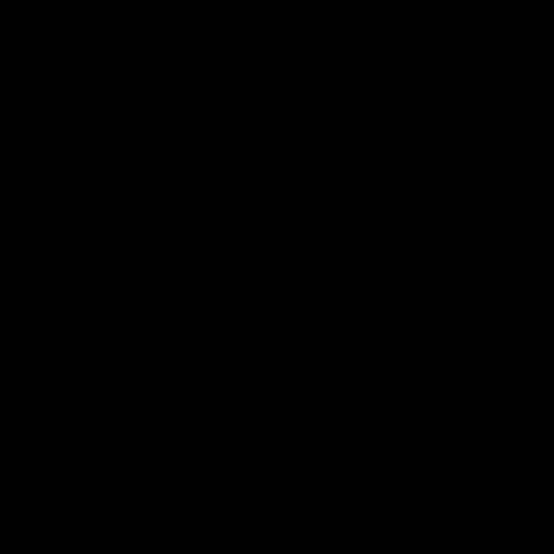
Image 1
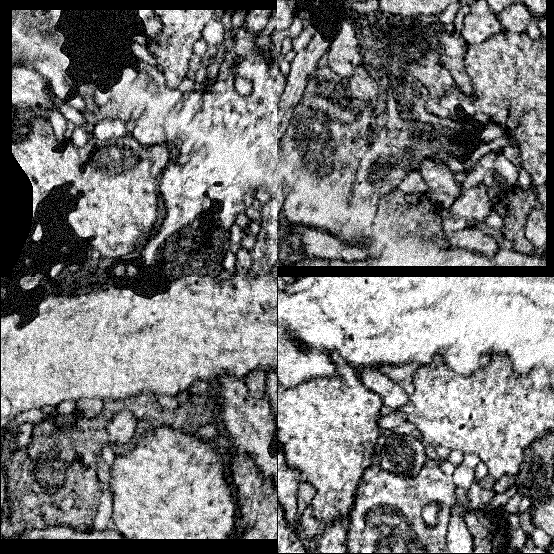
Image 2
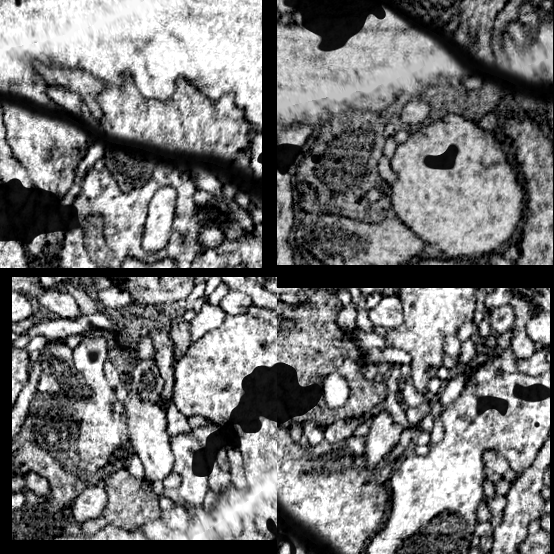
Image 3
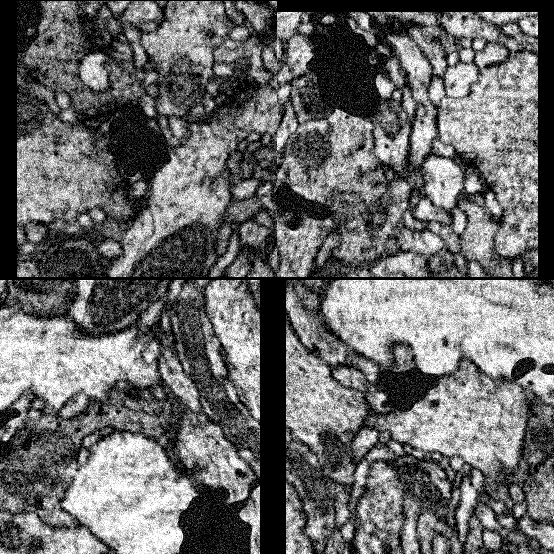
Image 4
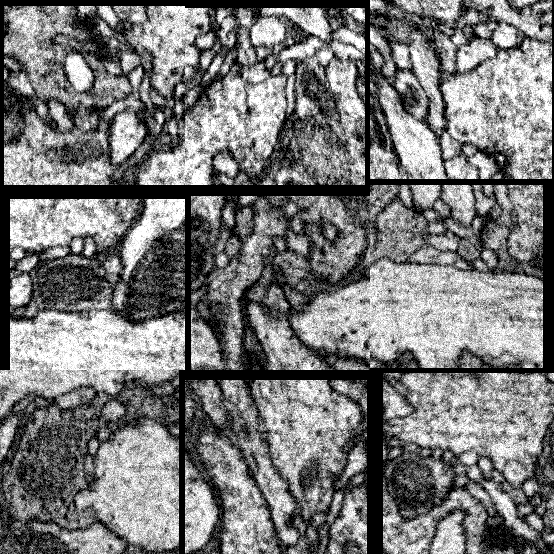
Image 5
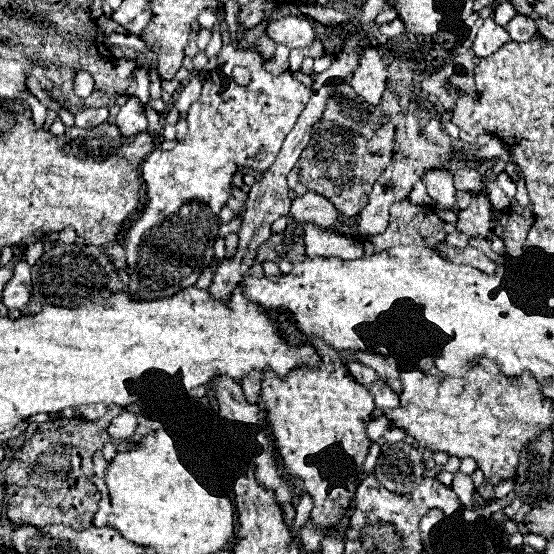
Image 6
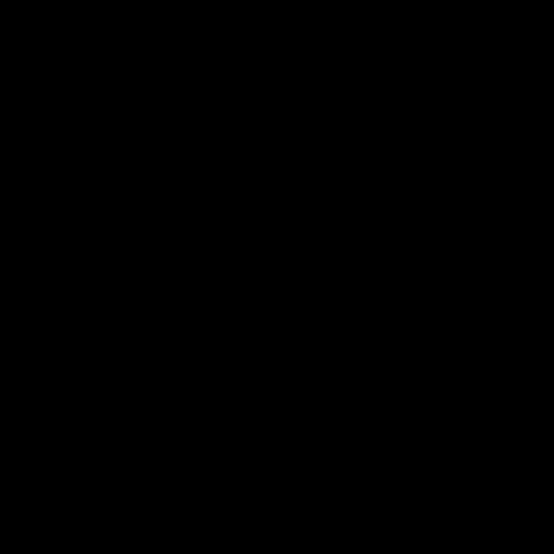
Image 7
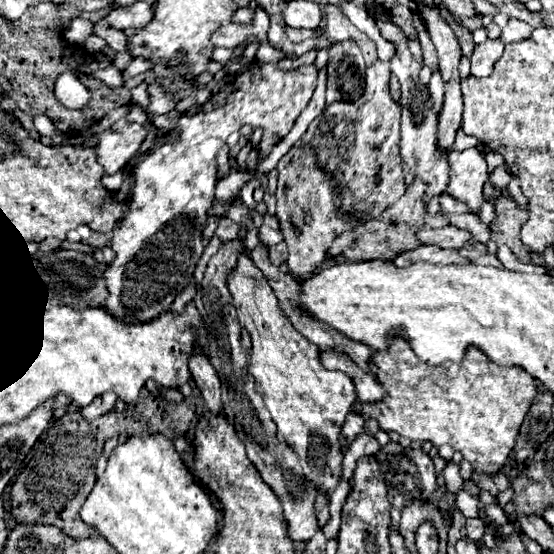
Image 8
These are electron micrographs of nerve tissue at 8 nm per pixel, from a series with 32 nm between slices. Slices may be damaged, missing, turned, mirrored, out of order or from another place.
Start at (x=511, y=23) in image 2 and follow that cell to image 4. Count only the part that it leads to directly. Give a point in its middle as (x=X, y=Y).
(x=493, y=53)

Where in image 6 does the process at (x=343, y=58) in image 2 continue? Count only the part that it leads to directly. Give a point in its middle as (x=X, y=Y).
(x=369, y=81)

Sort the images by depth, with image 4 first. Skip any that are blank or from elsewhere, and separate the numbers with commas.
4, 8, 5, 3, 6, 2

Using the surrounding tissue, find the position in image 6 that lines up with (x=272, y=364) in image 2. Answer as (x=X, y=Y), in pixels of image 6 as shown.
(x=267, y=369)

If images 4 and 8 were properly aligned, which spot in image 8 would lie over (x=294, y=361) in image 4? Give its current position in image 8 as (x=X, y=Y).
(x=284, y=345)

